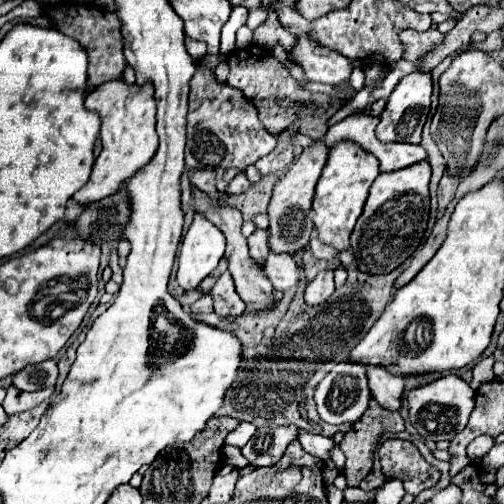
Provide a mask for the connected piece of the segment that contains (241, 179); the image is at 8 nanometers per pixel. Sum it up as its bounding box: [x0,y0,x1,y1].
[226,174,250,194]

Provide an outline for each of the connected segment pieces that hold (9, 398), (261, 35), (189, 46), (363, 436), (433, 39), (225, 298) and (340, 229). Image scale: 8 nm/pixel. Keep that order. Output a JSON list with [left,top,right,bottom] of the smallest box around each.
[[2,386,52,414],[254,10,294,52],[185,37,207,60],[340,398,404,486],[400,28,444,60],[212,272,246,316],[312,144,380,250]]

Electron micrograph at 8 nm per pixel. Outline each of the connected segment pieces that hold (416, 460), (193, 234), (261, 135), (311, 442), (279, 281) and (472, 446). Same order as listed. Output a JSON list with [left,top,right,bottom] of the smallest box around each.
[[380,440,440,494],[176,214,224,290],[186,60,276,172],[298,430,334,462],[264,252,298,292],[467,436,492,459]]

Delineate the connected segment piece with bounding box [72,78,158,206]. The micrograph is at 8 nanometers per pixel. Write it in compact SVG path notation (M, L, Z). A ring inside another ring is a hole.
M118 78L114 82L106 82L94 88L86 96L86 108L96 110L102 118L102 132L100 132L102 152L92 166L90 180L72 196L82 206L114 194L122 184L128 182L130 176L134 176L138 168L142 168L142 164L148 164L148 160L154 156L158 148L156 118L154 118L156 116L154 86L126 84L124 78Z

